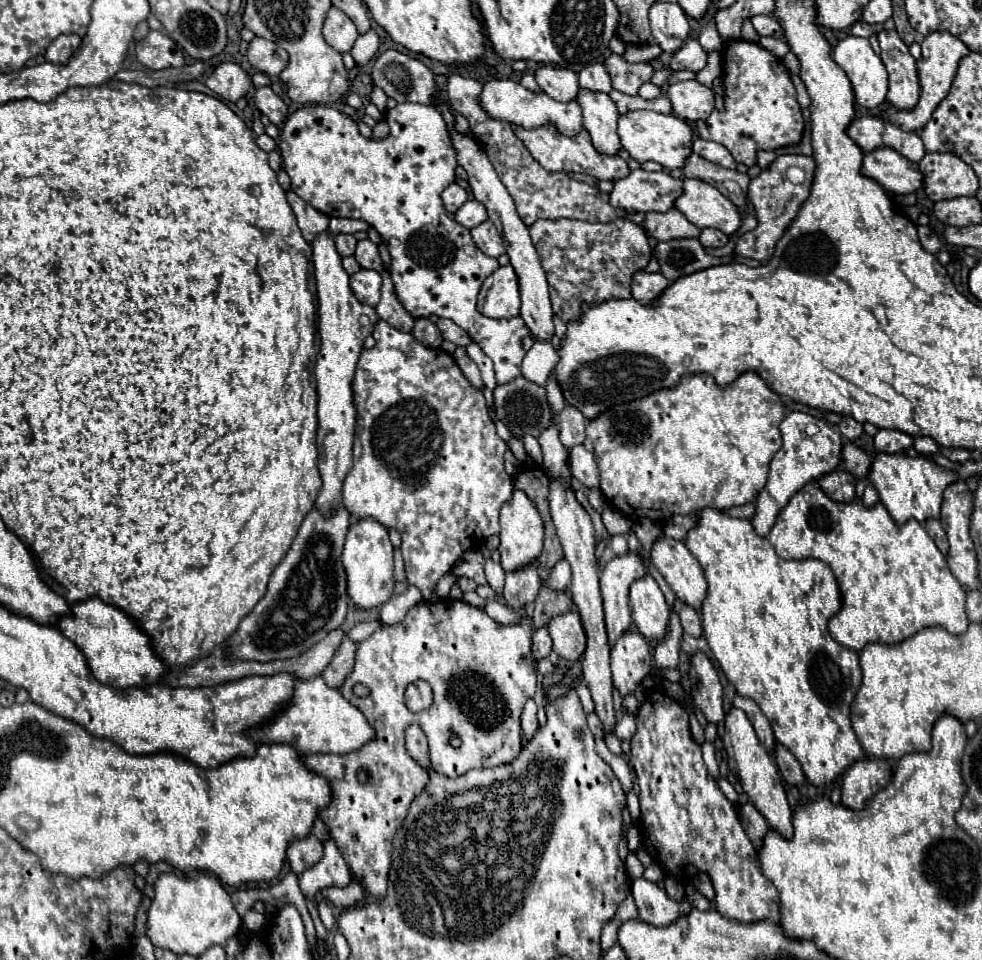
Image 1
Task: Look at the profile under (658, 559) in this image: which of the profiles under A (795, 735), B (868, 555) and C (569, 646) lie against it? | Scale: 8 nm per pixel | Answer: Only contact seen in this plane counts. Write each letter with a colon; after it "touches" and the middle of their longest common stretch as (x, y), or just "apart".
A: touches (701, 571)
B: apart
C: apart

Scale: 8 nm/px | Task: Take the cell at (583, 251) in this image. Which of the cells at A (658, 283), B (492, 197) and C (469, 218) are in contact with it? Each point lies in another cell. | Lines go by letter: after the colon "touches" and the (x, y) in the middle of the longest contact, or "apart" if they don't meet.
A: touches (632, 281)
B: touches (543, 269)
C: apart

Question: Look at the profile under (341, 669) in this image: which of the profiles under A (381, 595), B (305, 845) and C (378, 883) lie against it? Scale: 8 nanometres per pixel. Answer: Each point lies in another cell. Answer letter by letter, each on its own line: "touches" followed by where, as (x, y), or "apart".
A: apart
B: apart
C: touches (353, 666)

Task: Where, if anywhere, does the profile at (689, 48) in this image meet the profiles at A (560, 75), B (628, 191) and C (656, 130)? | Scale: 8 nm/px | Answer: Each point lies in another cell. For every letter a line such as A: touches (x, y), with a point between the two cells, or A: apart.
A: apart
B: apart
C: apart

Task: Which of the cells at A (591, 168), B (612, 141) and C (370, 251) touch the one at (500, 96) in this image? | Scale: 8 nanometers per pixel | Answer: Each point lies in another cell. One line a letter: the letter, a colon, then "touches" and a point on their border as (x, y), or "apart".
A: touches (550, 124)
B: touches (581, 113)
C: apart

